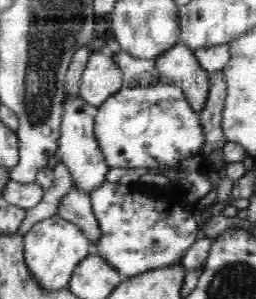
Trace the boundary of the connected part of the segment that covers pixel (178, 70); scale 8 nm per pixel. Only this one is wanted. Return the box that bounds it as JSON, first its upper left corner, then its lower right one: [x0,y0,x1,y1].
[154,43,211,113]

